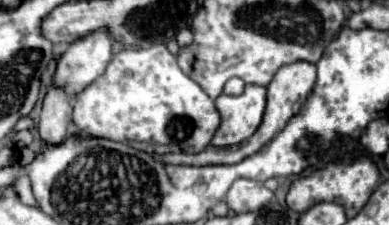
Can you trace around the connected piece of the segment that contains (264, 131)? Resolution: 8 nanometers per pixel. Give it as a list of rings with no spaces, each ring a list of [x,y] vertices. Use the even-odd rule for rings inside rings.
[[[296,61],[296,63],[290,63],[290,65],[284,65],[282,69],[278,69],[278,73],[274,75],[272,83],[268,85],[268,95],[266,95],[266,111],[264,111],[264,119],[260,123],[260,127],[256,129],[256,133],[238,143],[238,145],[230,145],[230,147],[206,147],[202,153],[196,153],[196,155],[186,155],[186,153],[168,153],[168,155],[154,155],[154,159],[160,159],[162,163],[172,163],[172,165],[194,165],[194,167],[204,167],[204,165],[234,165],[258,153],[264,145],[268,145],[286,125],[288,121],[300,111],[300,107],[304,105],[308,93],[312,91],[316,83],[316,65],[310,65],[306,61]]]

